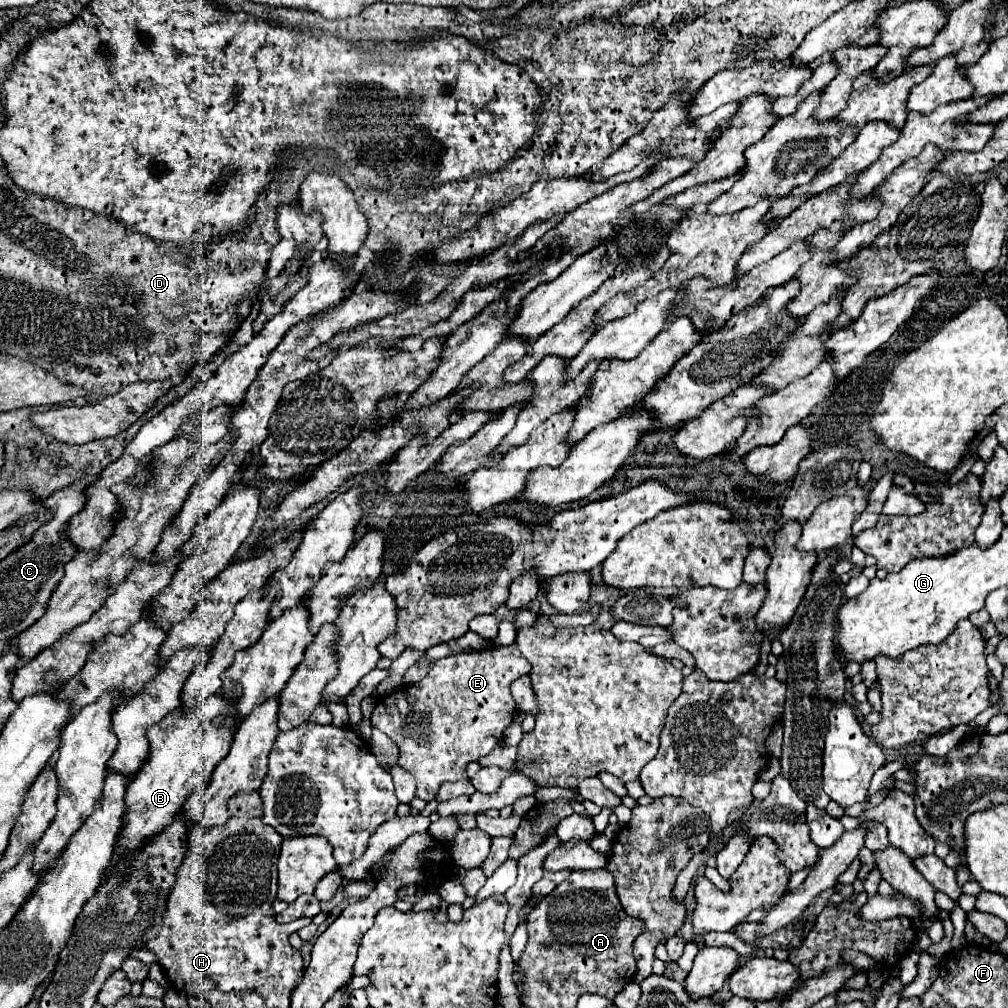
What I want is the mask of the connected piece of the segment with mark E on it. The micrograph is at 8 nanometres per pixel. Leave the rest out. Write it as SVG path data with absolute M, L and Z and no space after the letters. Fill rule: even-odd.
M515 643L509 647L455 653L439 659L419 683L405 685L377 701L371 725L399 747L399 765L417 781L415 797L431 801L441 783L467 779L467 763L493 751L517 711L509 687L529 671L531 665L515 649Z

